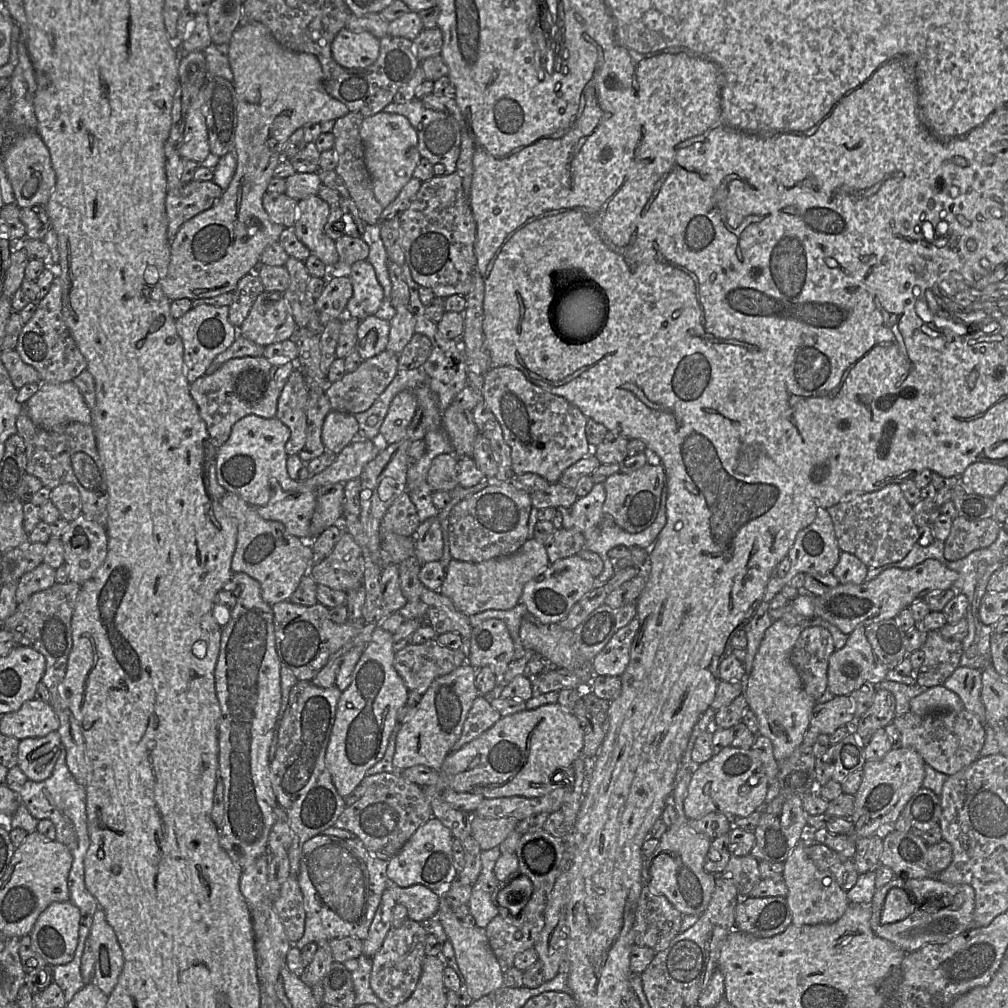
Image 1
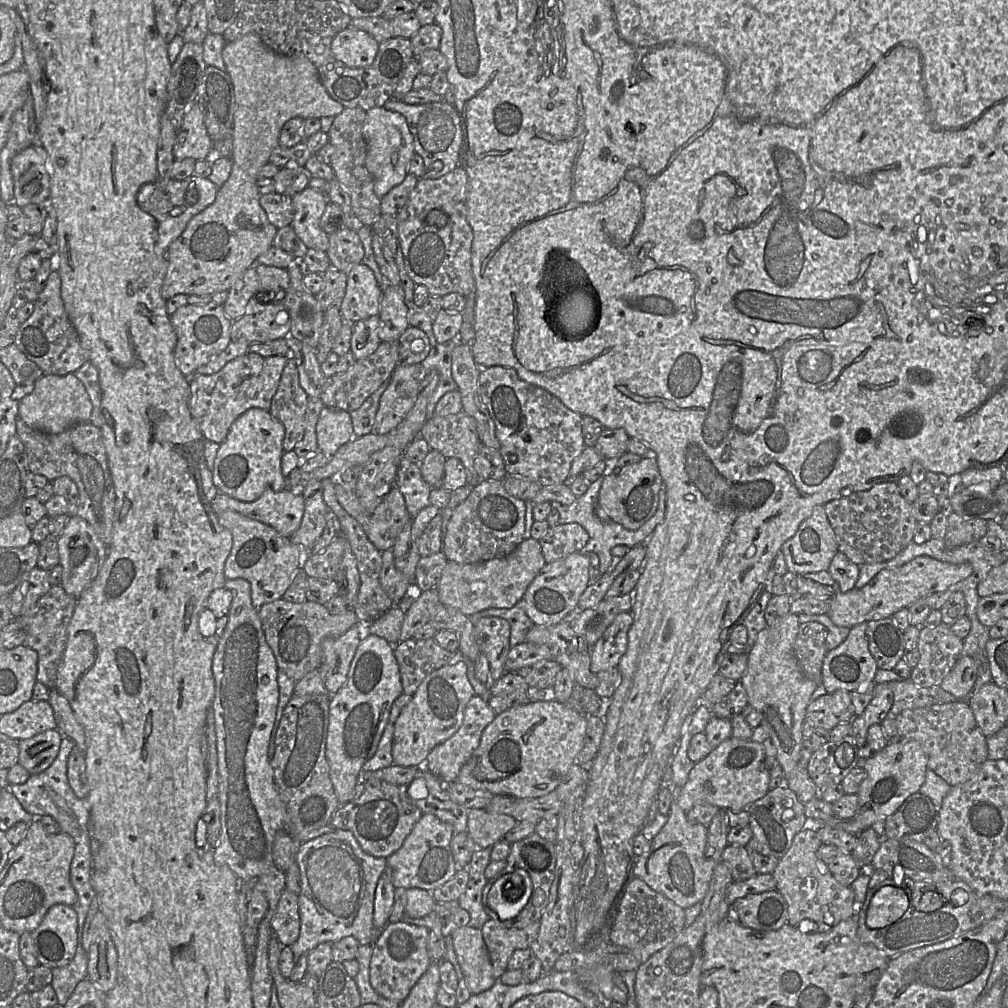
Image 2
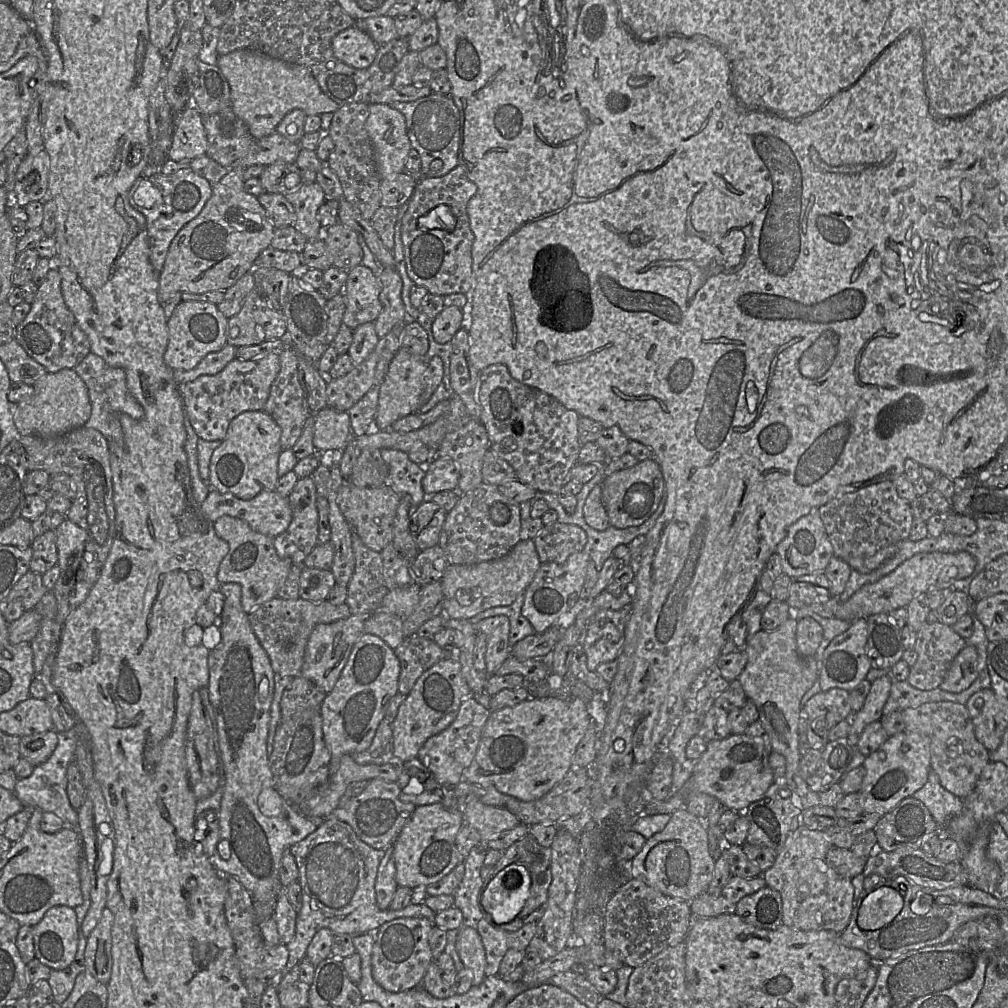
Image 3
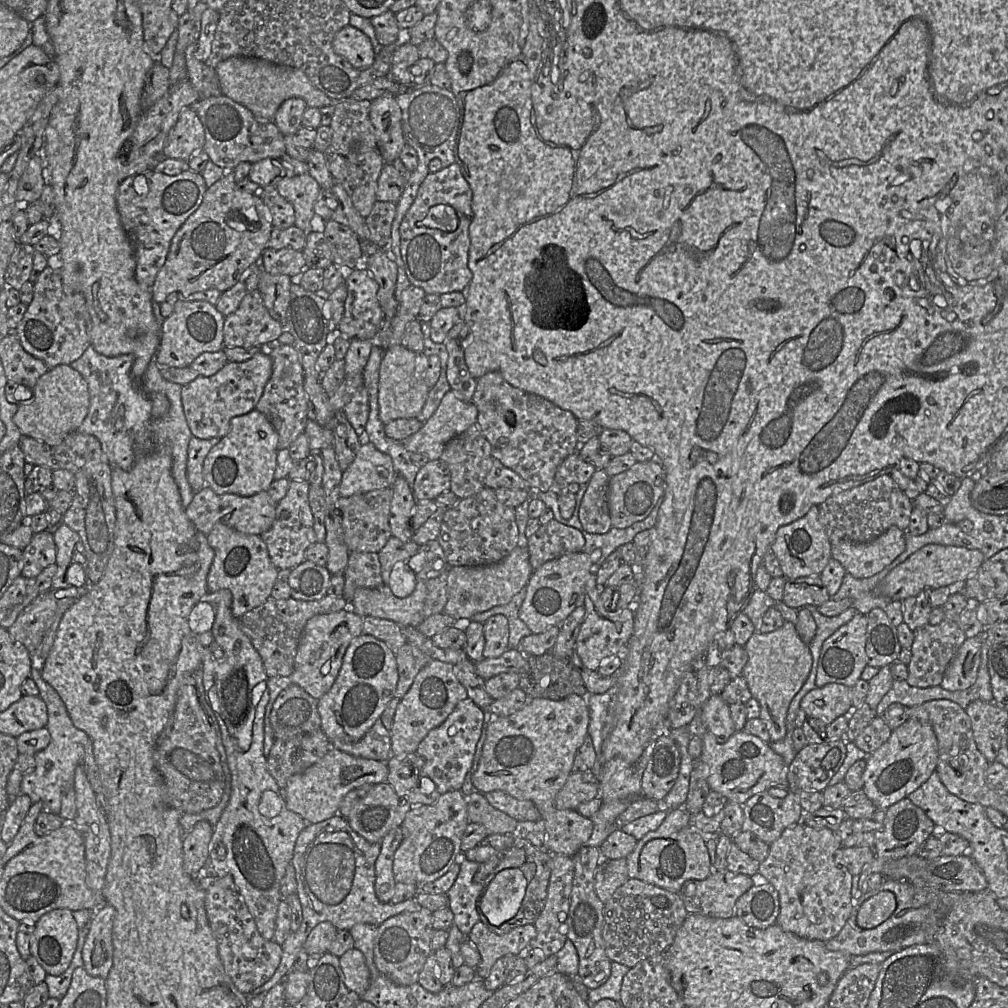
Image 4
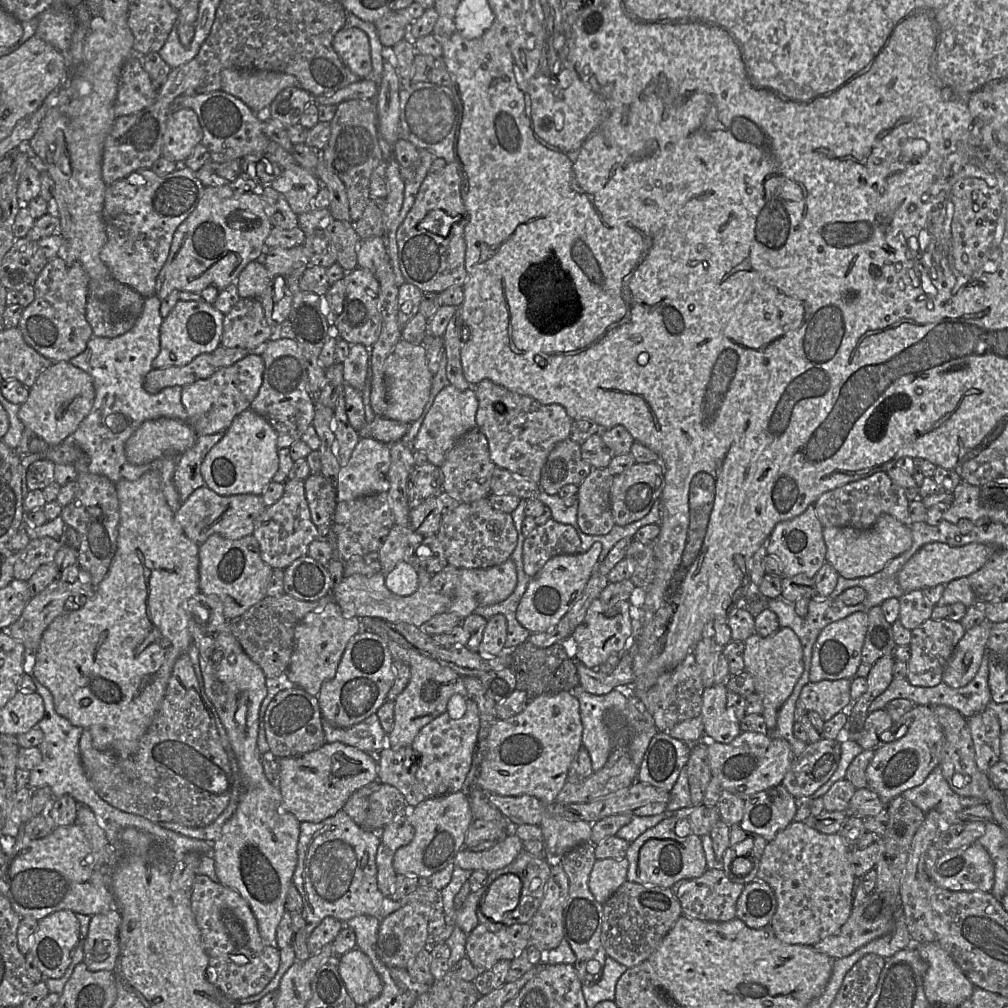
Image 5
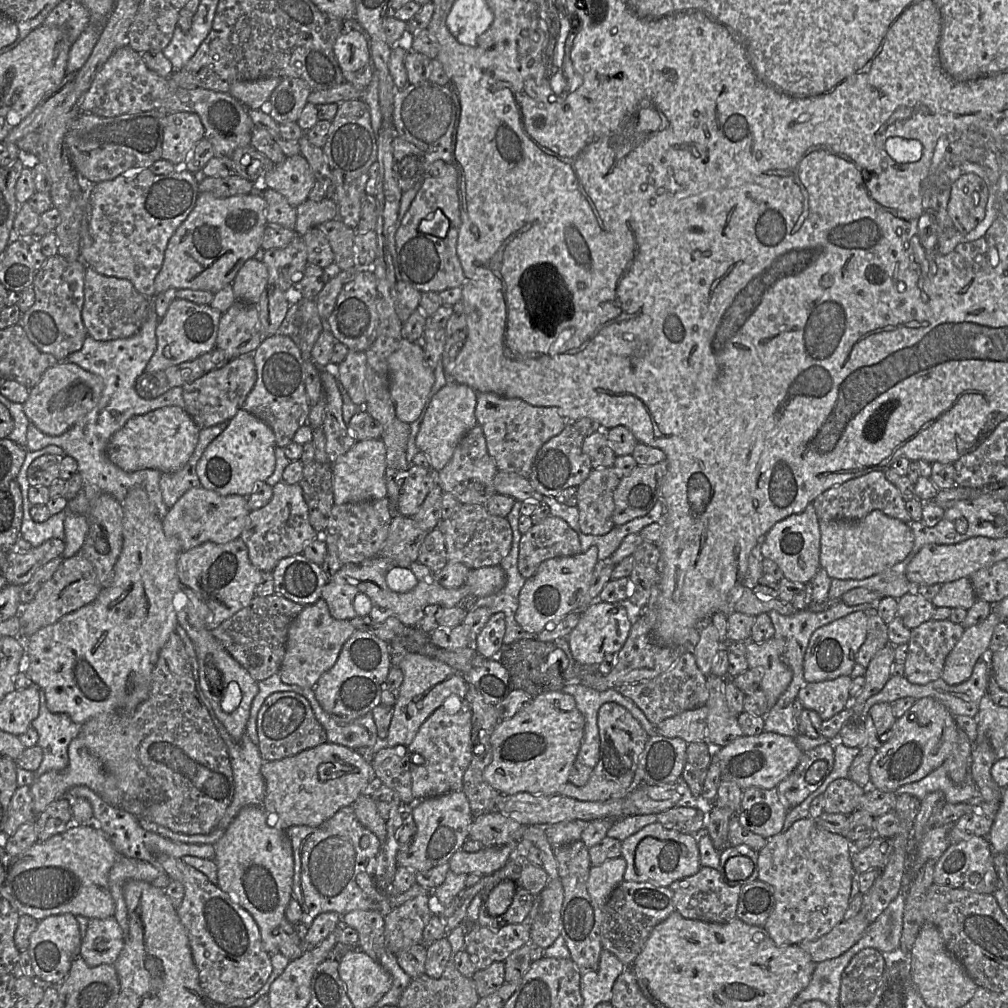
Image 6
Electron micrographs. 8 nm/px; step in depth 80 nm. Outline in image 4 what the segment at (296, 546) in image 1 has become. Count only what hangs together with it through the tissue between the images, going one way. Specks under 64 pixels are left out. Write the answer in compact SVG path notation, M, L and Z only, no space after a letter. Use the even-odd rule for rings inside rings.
M218 522L207 535L207 541L215 552L207 576L208 592L230 590L232 593L231 610L234 617L239 619L271 597L279 569L272 564L267 546L260 535L241 533Z

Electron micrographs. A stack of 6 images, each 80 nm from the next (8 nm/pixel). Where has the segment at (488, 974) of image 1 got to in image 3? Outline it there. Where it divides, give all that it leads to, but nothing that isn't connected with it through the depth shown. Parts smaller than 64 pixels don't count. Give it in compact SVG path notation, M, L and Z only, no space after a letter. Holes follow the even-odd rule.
M461 926L456 938L456 950L464 965L473 973L473 985L481 984L486 978L486 953L476 928Z

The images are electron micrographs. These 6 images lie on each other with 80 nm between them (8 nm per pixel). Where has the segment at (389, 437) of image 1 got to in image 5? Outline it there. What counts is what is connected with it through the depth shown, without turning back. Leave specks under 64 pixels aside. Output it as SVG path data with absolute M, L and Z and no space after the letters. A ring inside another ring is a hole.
M401 339L384 363L387 408L383 417L408 425L416 421L429 399L432 378L424 346L413 345Z

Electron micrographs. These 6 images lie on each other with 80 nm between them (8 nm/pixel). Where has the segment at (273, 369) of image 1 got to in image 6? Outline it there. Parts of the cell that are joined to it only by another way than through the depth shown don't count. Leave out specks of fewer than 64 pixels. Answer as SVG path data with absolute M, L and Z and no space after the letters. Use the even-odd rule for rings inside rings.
M253 354L231 359L221 368L208 371L200 378L183 387L185 410L200 429L222 422L229 422L242 406L257 379Z

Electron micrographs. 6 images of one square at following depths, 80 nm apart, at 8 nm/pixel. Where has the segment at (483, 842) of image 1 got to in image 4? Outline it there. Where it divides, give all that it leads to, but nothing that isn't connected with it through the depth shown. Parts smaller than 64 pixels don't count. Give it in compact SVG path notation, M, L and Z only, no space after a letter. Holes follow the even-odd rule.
M474 790L467 796L469 822L483 825L488 836L494 834L516 834L518 821L494 808L485 795Z

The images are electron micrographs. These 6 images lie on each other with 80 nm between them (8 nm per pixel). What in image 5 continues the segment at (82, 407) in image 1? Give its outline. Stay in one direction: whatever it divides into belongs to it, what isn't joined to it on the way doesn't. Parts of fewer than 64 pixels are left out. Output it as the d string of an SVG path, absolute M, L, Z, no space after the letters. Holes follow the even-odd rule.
M56 362L47 368L30 388L18 417L25 428L51 446L61 444L74 433L90 413L95 401L93 378L70 362Z

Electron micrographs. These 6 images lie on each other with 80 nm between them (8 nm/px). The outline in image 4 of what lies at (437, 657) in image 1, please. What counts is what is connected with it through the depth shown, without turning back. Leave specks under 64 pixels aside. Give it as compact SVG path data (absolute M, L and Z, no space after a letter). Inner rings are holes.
M409 643L400 648L396 654L398 682L394 692L395 698L401 699L407 693L416 675L431 660L431 657Z

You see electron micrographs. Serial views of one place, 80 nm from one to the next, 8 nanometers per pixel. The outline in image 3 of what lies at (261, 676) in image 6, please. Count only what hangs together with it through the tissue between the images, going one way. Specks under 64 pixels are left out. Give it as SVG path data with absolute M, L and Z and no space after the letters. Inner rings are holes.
M275 597L248 614L253 632L269 656L274 673L282 676L298 677L303 665L308 639L318 624L329 624L352 615L344 603L332 605L328 600L309 601L298 598L285 600Z

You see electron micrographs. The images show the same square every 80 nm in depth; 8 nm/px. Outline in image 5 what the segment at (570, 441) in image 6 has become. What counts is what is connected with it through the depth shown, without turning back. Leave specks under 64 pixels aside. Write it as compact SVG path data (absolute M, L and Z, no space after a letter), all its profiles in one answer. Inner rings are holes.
M568 438L557 443L550 451L538 485L547 494L557 494L565 485L580 485L591 469L581 455L581 444Z

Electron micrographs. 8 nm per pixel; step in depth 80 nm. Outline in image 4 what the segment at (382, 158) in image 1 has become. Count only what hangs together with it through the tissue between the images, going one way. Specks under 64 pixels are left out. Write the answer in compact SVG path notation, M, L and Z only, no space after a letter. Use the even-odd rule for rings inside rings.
M381 96L371 101L369 117L384 162L391 164L399 158L406 144L402 130L402 111L395 96Z

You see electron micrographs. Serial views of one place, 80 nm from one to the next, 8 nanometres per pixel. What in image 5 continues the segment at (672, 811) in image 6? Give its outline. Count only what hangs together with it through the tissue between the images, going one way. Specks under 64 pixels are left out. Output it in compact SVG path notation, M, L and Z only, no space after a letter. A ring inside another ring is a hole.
M691 806L673 812L665 811L666 817L677 819L675 833L679 837L690 834L697 836L709 835L713 826L720 820L720 813L716 806Z

